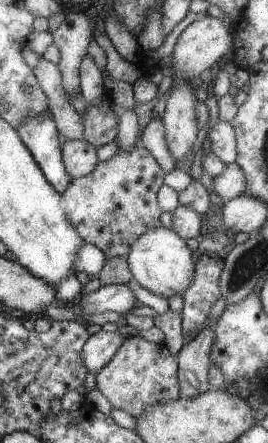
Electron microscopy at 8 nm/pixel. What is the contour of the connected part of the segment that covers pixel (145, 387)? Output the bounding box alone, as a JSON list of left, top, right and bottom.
[96,336,180,418]

